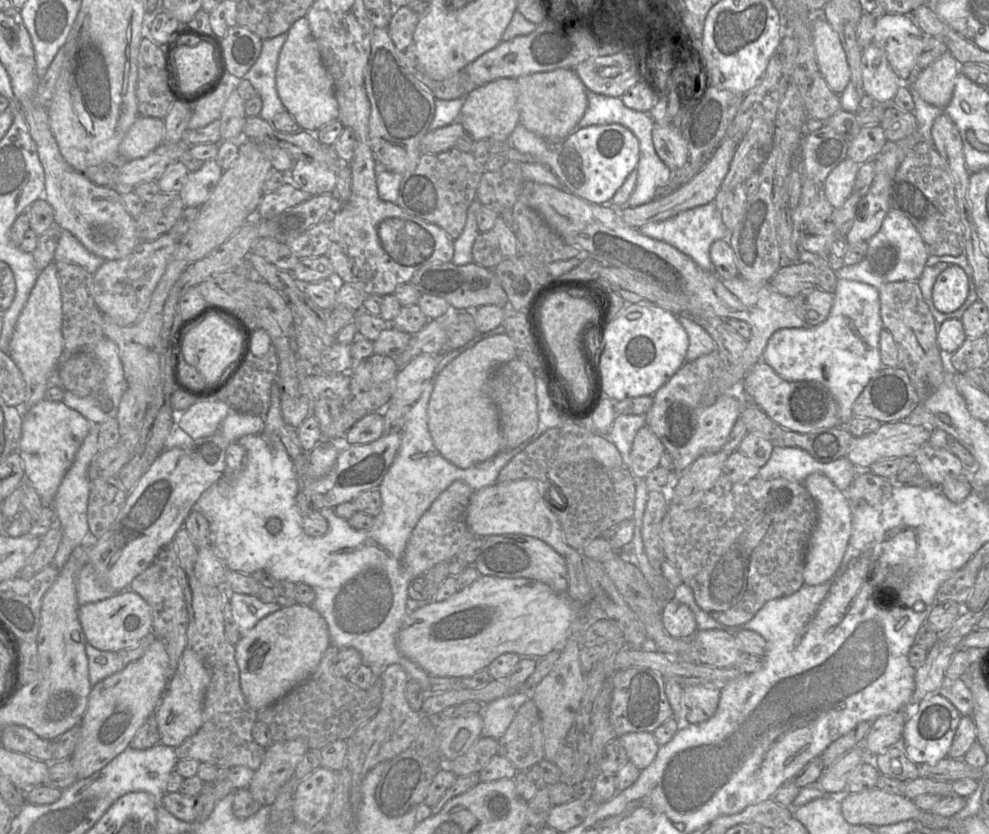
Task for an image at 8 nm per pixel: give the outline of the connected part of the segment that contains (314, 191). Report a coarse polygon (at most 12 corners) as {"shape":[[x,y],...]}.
{"shape":[[294,160],[285,175],[312,196],[335,192],[325,163]]}

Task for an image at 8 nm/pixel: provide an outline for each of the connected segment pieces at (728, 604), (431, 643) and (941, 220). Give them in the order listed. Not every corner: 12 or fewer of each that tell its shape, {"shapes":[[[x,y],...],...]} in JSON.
{"shapes":[[[755,477],[671,501],[665,559],[736,627],[804,585],[816,504]],[[481,575],[408,612],[398,650],[430,676],[562,647],[566,593]],[[920,140],[892,181],[890,205],[930,256],[964,253],[954,181]]]}

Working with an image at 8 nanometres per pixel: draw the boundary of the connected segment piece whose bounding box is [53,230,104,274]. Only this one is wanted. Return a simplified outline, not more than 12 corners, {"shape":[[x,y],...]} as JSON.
{"shape":[[62,230],[53,262],[93,274],[104,259]]}

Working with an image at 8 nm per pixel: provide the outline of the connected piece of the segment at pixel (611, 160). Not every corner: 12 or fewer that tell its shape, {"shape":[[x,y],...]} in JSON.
{"shape":[[620,124],[592,125],[534,163],[608,204],[639,161]]}

